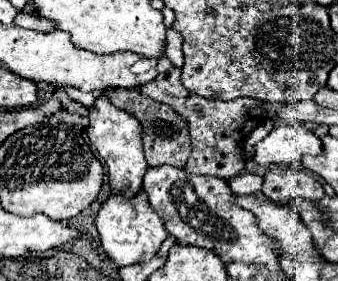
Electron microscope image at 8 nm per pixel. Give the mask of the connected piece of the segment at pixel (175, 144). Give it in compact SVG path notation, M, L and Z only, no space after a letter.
M104 89L102 93L106 93L106 97L110 99L110 103L126 113L132 113L140 125L142 125L142 139L144 139L144 153L146 153L146 161L150 167L156 165L174 165L174 167L184 167L188 157L190 157L190 137L188 137L188 125L186 121L180 121L180 117L168 107L162 105L150 97L146 97L144 93L140 93L138 89Z

